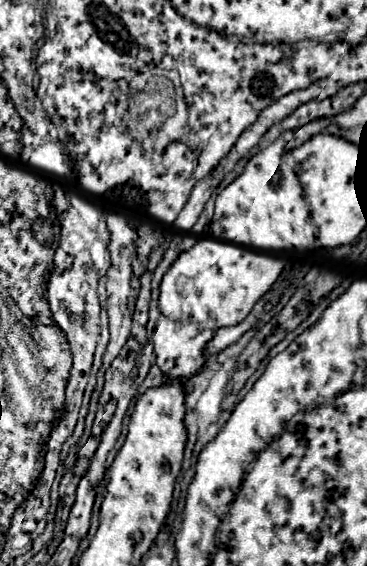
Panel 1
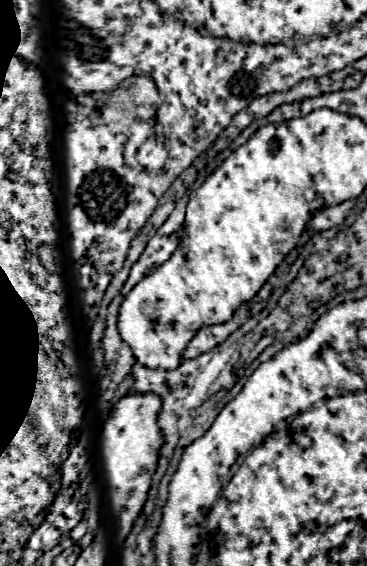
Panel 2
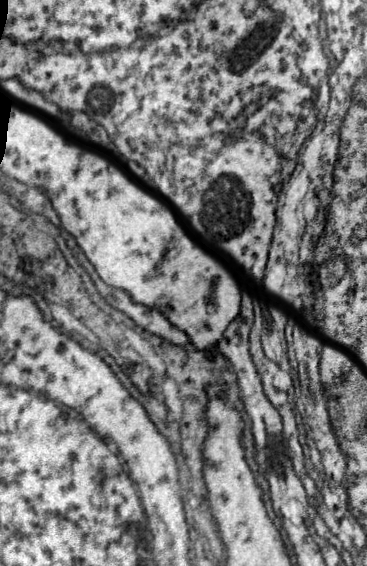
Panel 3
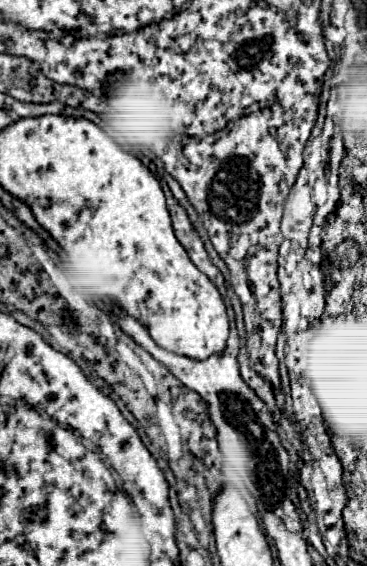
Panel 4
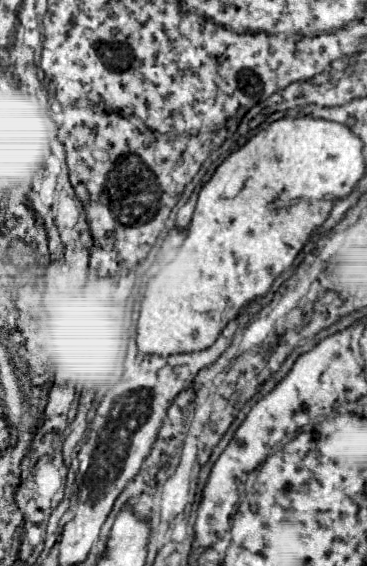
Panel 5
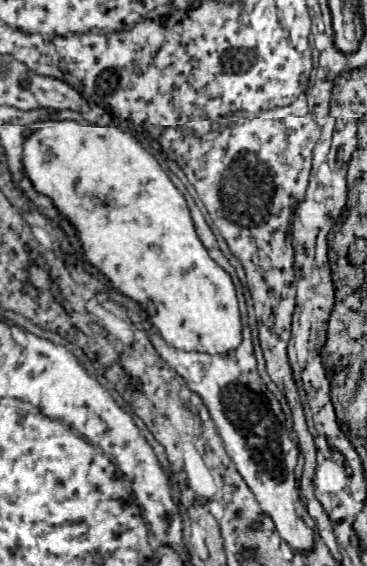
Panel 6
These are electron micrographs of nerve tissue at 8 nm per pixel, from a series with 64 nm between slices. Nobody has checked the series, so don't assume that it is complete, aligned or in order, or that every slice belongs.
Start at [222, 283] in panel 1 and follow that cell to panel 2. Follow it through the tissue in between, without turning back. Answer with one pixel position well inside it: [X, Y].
[246, 215]

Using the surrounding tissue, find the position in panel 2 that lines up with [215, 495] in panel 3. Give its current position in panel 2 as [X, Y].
[129, 507]

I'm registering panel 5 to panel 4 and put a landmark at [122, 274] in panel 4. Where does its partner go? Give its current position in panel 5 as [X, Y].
[244, 274]

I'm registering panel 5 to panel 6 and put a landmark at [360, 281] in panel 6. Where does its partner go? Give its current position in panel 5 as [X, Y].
[18, 282]

